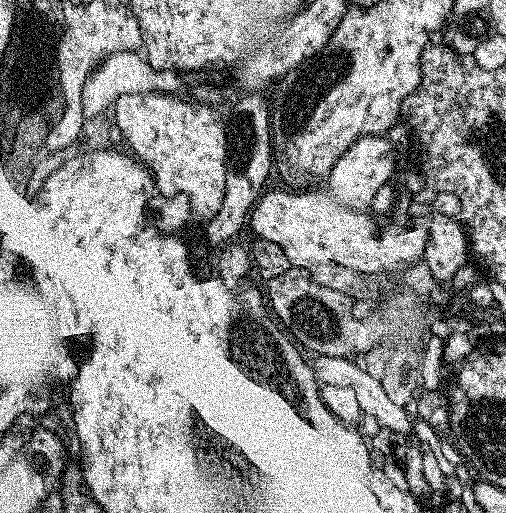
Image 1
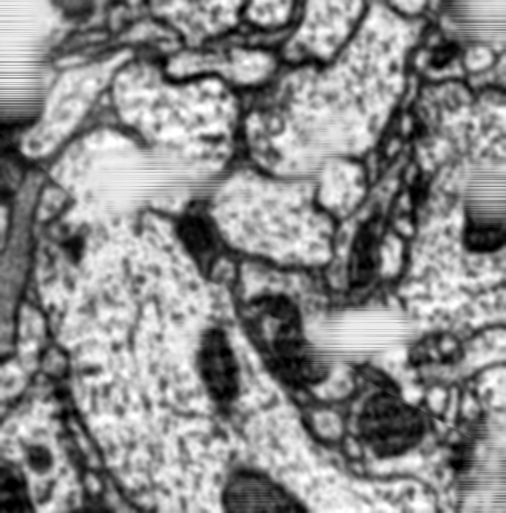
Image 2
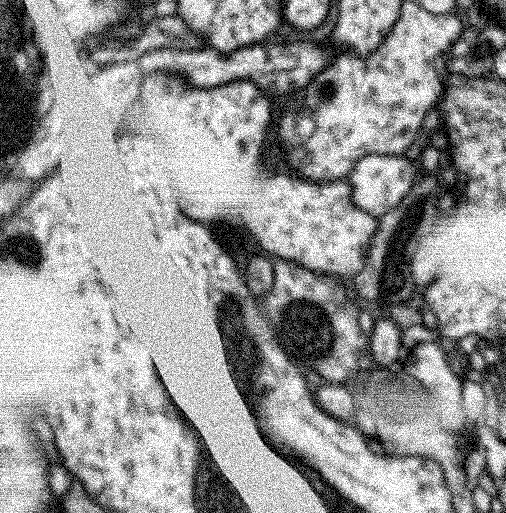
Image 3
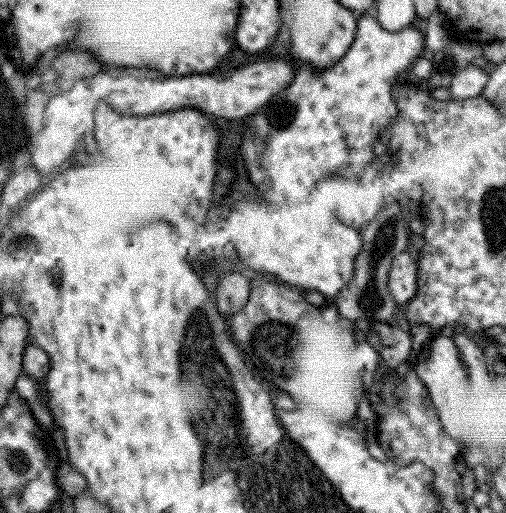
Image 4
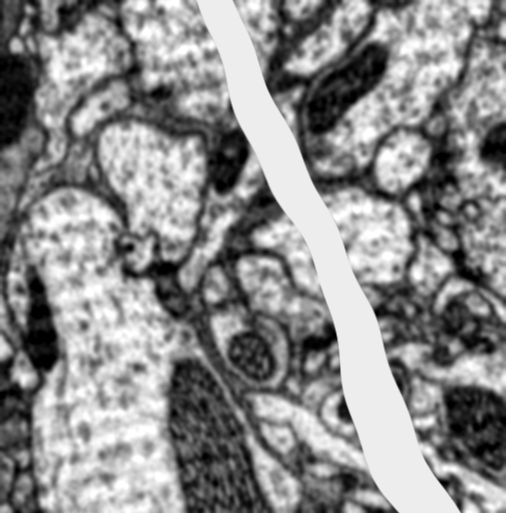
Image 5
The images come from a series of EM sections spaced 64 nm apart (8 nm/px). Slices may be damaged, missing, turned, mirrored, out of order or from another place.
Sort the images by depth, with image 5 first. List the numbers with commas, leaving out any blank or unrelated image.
5, 1, 4, 3, 2

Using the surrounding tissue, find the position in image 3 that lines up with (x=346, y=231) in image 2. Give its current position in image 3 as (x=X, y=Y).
(x=380, y=234)

